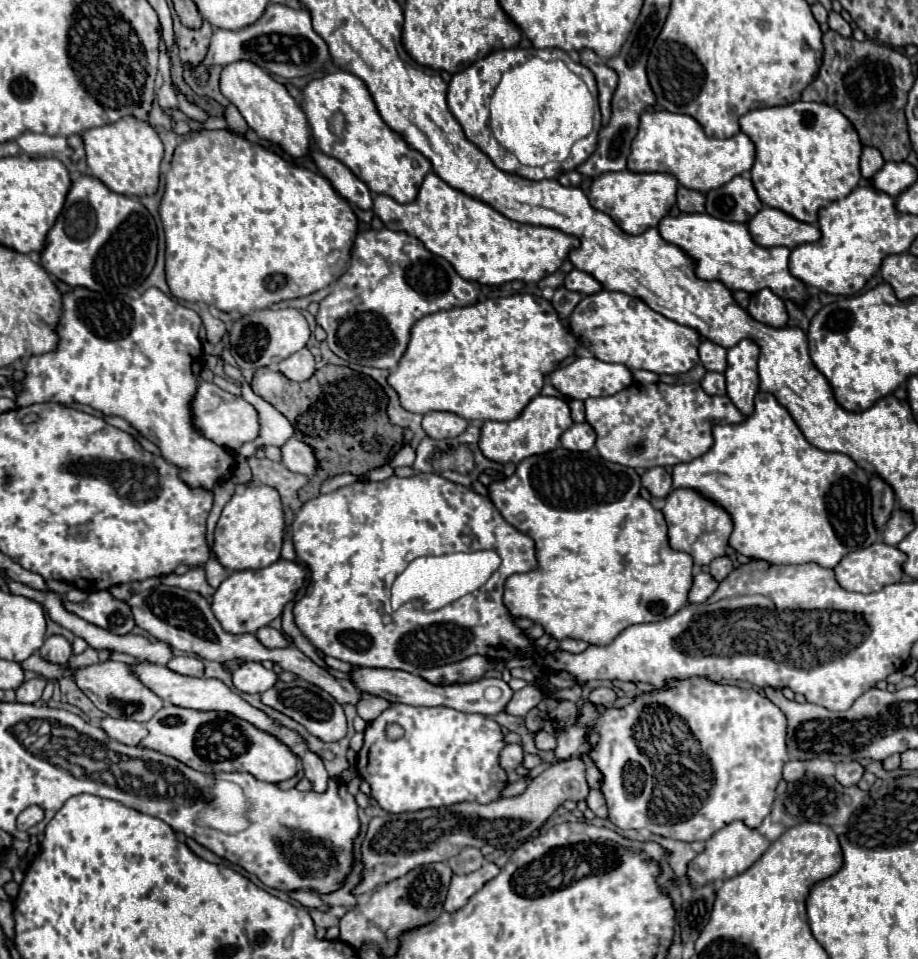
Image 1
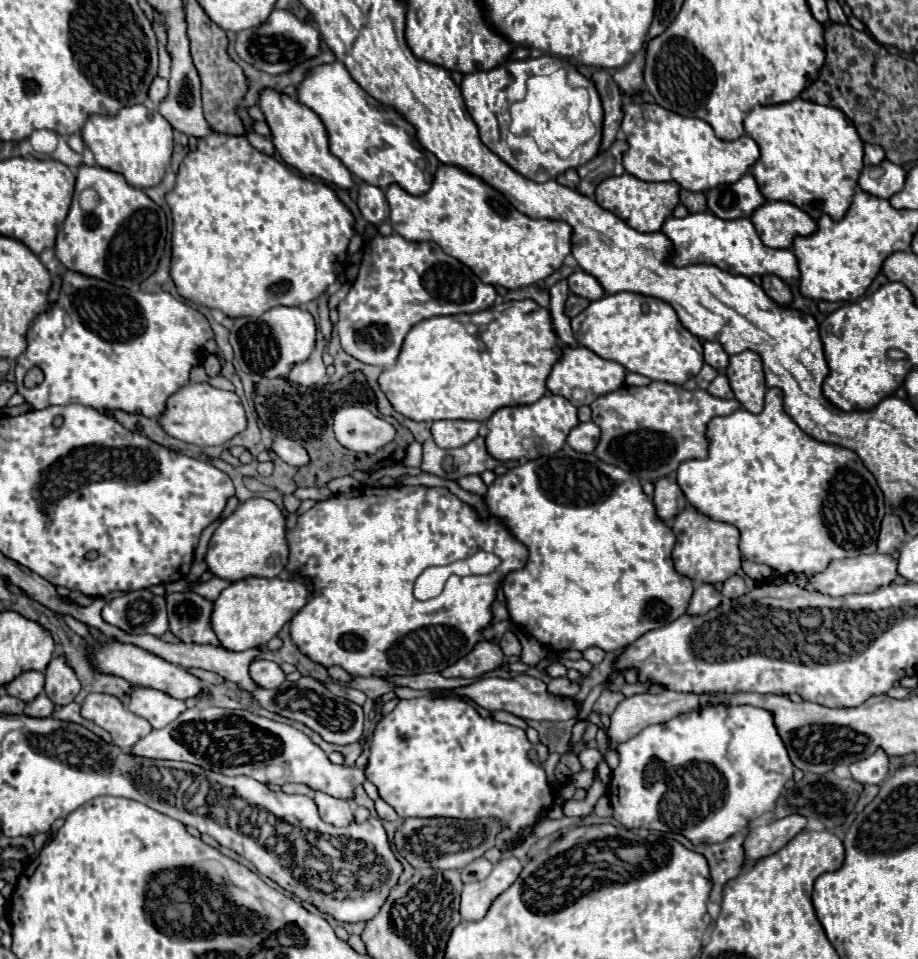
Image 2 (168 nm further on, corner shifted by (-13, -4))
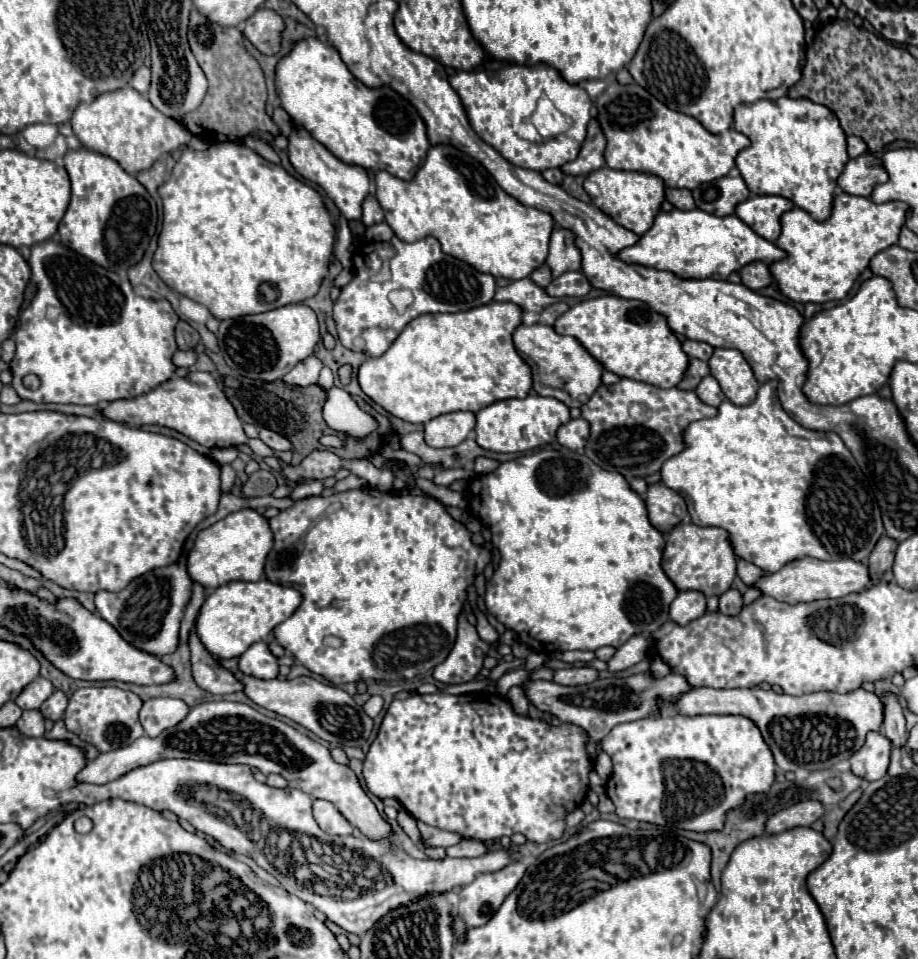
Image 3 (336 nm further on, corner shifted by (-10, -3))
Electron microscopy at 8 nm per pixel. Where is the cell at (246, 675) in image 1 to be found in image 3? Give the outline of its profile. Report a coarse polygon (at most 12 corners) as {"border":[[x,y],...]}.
{"border":[[265,640],[239,656],[239,670],[261,680],[277,678],[279,664]]}

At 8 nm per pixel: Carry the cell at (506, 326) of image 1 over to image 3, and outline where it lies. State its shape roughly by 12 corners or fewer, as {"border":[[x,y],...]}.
{"border":[[521,308],[421,314],[367,358],[361,390],[391,416],[525,398]]}

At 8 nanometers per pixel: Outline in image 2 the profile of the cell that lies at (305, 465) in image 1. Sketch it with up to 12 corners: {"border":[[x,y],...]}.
{"border":[[276,437],[272,451],[292,467],[310,463],[306,449]]}

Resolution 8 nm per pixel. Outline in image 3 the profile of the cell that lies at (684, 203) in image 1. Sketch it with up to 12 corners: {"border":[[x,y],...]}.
{"border":[[665,190],[669,200],[679,210],[693,210],[695,202],[689,190]]}

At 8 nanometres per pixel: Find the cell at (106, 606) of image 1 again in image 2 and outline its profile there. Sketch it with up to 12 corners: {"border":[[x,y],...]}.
{"border":[[146,589],[104,605],[106,623],[132,635],[168,629],[164,597]]}

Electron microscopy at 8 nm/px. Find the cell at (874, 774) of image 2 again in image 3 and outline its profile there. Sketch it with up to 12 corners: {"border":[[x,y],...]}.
{"border":[[869,732],[851,756],[851,772],[863,780],[885,776],[891,740]]}

